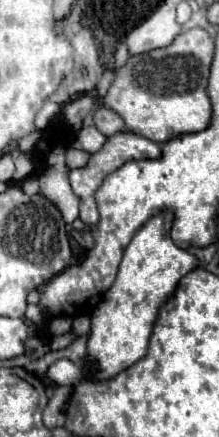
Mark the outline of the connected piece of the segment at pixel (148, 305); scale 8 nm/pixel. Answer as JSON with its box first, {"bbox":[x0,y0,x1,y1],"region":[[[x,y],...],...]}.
{"bbox":[83,212,197,382],"region":[[[171,212],[153,216],[125,248],[117,278],[91,316],[91,334],[85,356],[87,372],[83,370],[87,380],[103,382],[107,378],[115,378],[119,370],[125,370],[143,358],[159,308],[175,292],[179,278],[197,268],[197,260],[173,244],[169,236],[171,220]]]}

